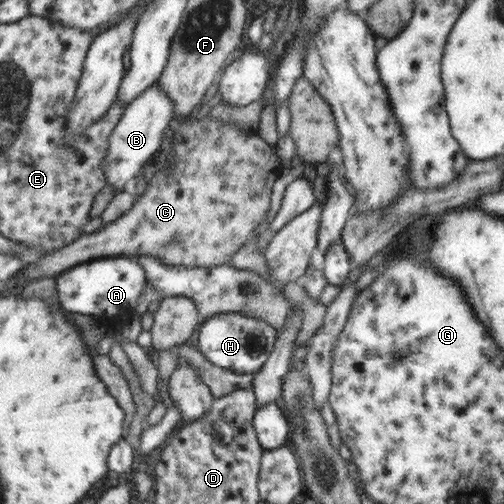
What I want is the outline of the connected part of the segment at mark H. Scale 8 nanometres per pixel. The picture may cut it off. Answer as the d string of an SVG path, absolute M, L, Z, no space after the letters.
M236 312L219 313L207 321L202 321L195 342L209 363L239 374L256 374L268 362L275 349L278 331L263 319Z

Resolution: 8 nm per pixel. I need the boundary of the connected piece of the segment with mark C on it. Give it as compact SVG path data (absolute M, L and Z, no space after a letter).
M189 116L189 118L183 120L177 127L177 130L173 131L175 164L169 164L171 172L169 170L160 170L156 173L156 176L151 178L151 183L147 185L145 192L135 202L135 206L127 210L128 212L121 216L115 222L110 223L107 226L103 226L99 231L89 234L81 235L75 242L65 246L62 249L53 251L49 256L45 256L43 260L39 262L33 262L33 264L27 264L24 268L18 272L17 280L19 280L22 286L25 286L31 282L37 280L37 278L49 278L60 275L63 271L69 270L80 263L87 263L93 259L107 258L110 256L124 256L127 253L132 255L155 255L159 257L163 263L173 266L183 267L217 267L219 265L230 264L233 255L243 249L247 244L251 244L255 240L255 232L257 228L261 226L269 217L269 210L271 210L271 192L273 192L273 184L275 180L281 176L281 162L279 162L279 156L277 156L277 146L269 146L269 142L265 142L265 138L261 138L257 132L251 134L251 132L243 132L241 128L235 128L233 125L223 124L223 122L213 120L211 116L204 116L204 118L195 118L195 116Z

